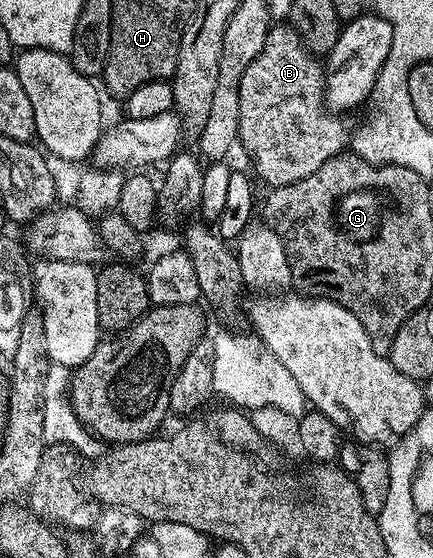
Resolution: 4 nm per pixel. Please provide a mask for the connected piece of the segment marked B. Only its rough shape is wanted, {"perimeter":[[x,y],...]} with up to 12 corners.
{"perimeter":[[277,23],[239,83],[240,148],[269,187],[347,145],[318,58]]}

